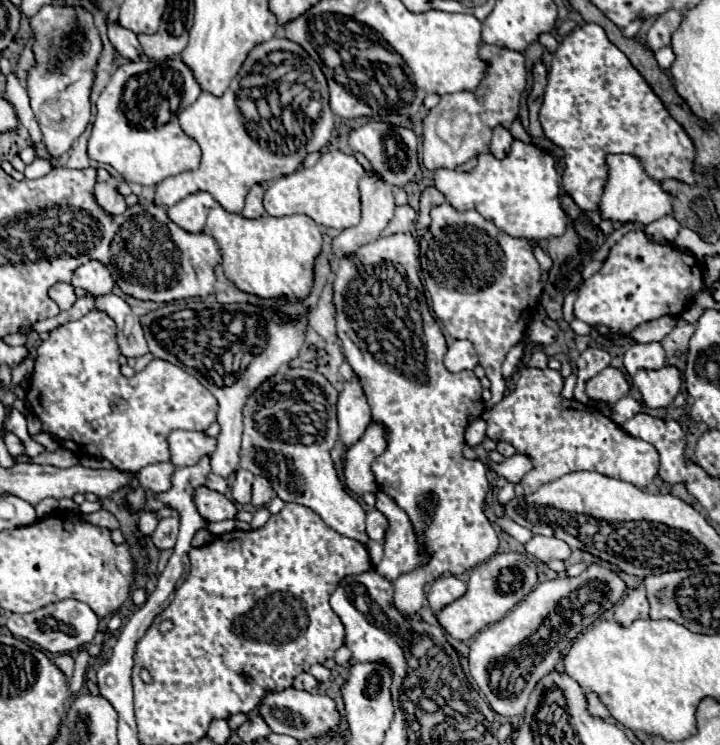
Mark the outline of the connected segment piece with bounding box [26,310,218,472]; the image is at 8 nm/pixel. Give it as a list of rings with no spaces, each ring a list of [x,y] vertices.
[[[92,310],[80,320],[54,328],[36,352],[38,358],[30,378],[30,388],[26,392],[26,402],[40,418],[42,432],[52,434],[64,448],[74,452],[78,458],[104,458],[112,462],[114,468],[138,472],[148,464],[170,462],[170,432],[178,428],[206,430],[212,422],[216,422],[218,400],[180,366],[154,358],[152,374],[148,374],[147,365],[132,378],[122,376],[118,366],[120,348],[116,344],[116,322],[102,310]]]

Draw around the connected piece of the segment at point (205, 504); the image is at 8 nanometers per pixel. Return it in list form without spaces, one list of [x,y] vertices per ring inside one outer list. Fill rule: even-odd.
[[[206,486],[196,490],[196,506],[200,516],[208,522],[236,520],[236,514],[238,514],[238,508],[232,500],[228,500],[224,494],[208,490]]]

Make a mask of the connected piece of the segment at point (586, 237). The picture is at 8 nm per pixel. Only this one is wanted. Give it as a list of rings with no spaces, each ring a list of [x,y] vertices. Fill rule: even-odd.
[[[564,194],[560,202],[562,202],[562,210],[568,216],[568,226],[560,238],[548,240],[548,254],[552,258],[552,268],[548,270],[548,280],[540,294],[540,306],[546,310],[550,320],[562,320],[564,296],[582,280],[582,268],[592,260],[592,254],[604,244],[604,234],[600,230],[602,218],[598,212],[580,210],[568,194]]]

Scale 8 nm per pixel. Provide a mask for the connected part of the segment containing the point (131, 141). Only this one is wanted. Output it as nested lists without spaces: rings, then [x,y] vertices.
[[[180,56],[162,64],[140,58],[138,62],[120,66],[96,100],[96,120],[92,124],[92,134],[88,140],[88,156],[100,164],[112,166],[126,182],[136,182],[142,186],[156,186],[168,176],[196,170],[200,166],[200,148],[180,130],[178,114],[196,102],[200,92],[202,90],[198,82],[192,78],[192,72],[188,66],[184,66]]]

